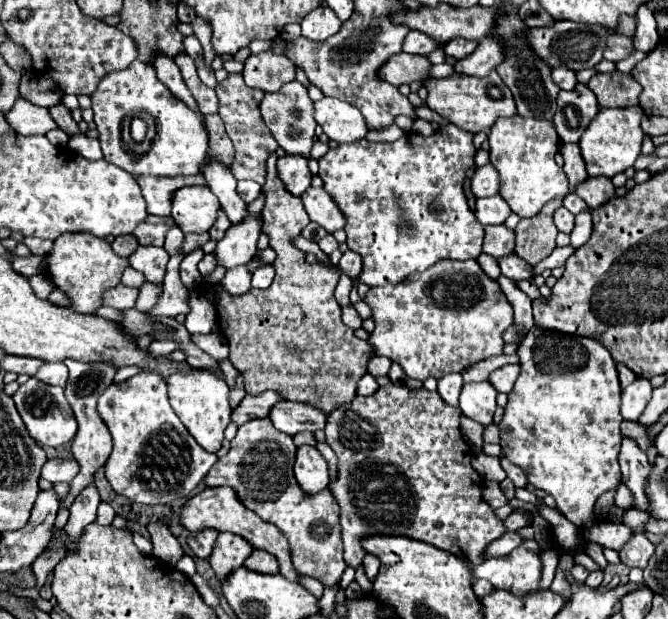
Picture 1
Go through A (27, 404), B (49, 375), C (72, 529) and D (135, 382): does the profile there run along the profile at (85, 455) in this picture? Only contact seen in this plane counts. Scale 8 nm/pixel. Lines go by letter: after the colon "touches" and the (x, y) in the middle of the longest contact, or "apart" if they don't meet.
A: touches (73, 414)
B: touches (68, 373)
C: touches (79, 493)
D: touches (105, 422)

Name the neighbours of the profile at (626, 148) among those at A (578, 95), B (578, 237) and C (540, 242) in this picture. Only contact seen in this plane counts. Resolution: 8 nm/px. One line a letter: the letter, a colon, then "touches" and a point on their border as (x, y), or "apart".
A: touches (588, 124)
B: apart
C: apart

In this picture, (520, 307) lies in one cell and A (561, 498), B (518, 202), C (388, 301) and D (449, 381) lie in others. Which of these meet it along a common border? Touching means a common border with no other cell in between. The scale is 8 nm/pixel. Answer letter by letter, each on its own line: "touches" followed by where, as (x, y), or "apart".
A: touches (529, 329)
B: apart
C: touches (507, 300)
D: apart

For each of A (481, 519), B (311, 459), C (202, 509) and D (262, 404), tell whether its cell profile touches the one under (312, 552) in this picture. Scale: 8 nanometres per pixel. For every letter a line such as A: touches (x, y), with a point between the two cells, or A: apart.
A: touches (340, 524)
B: touches (297, 481)
C: touches (262, 519)
D: touches (253, 419)

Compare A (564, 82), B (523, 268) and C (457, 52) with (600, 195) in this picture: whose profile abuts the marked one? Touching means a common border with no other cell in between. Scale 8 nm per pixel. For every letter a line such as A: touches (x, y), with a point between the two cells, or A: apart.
A: apart
B: apart
C: apart

